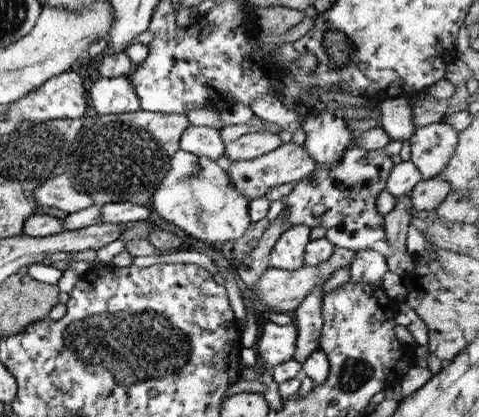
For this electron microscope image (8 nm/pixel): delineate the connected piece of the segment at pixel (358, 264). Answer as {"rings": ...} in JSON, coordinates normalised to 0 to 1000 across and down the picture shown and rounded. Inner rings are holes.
{"rings":[[[777,592],[749,597],[741,607],[741,619],[731,635],[731,674],[735,679],[783,679],[789,681],[800,669],[804,652],[812,650],[804,612],[779,602]]]}

